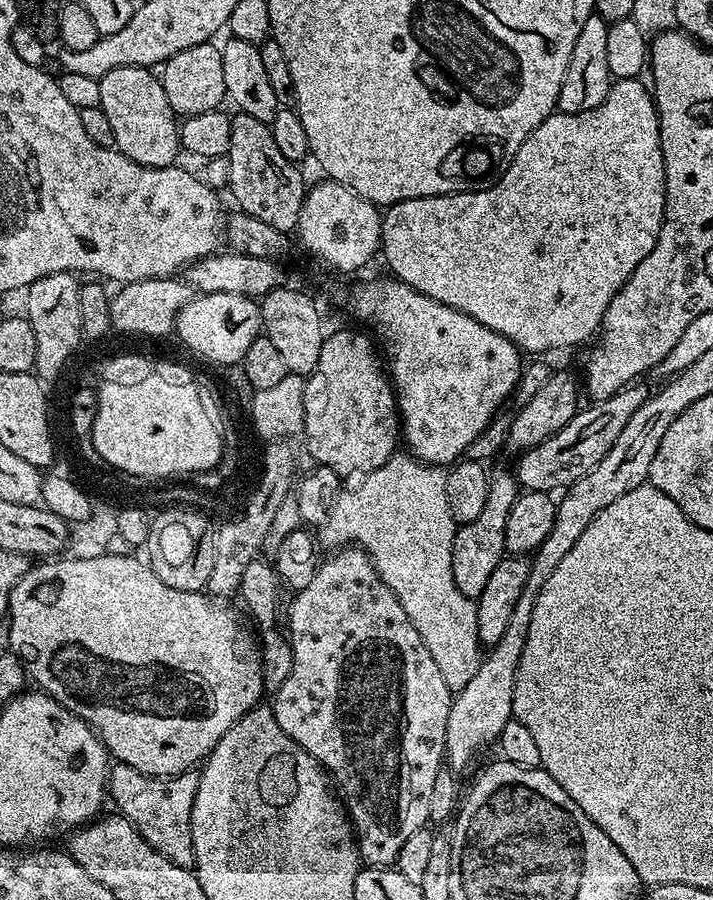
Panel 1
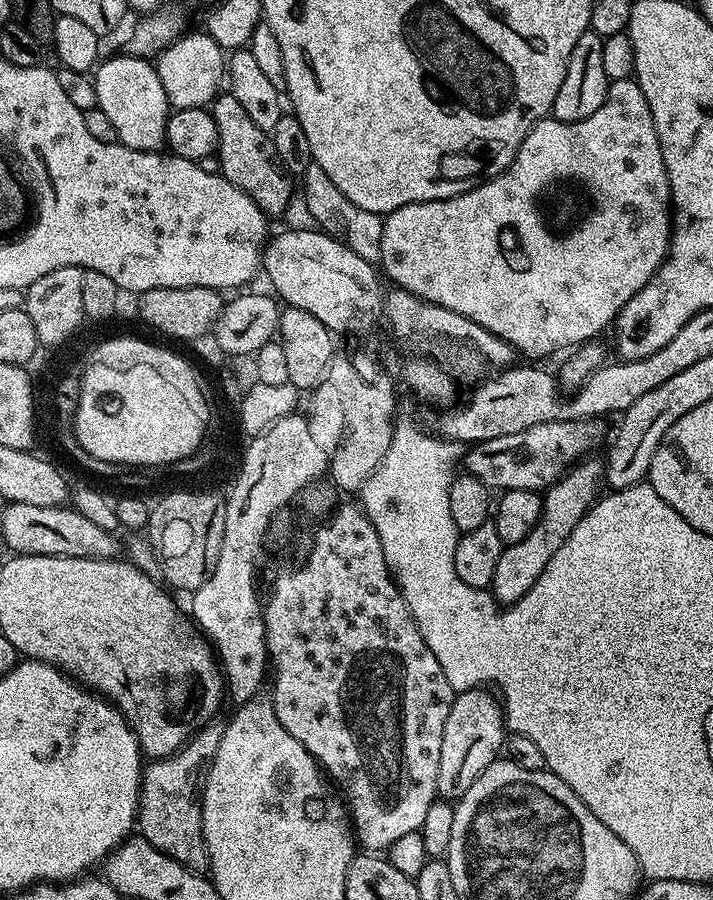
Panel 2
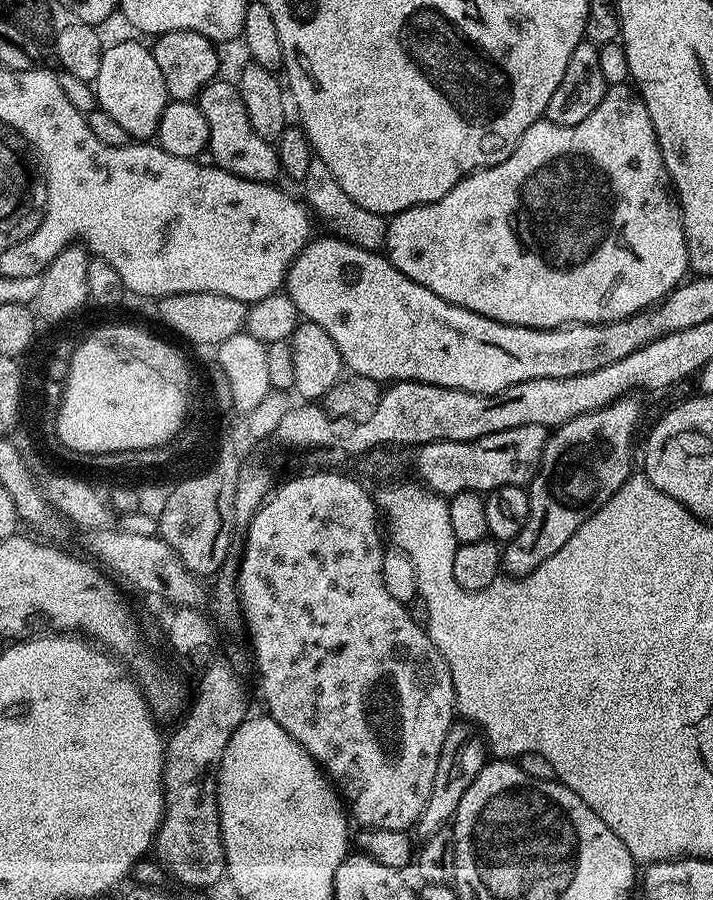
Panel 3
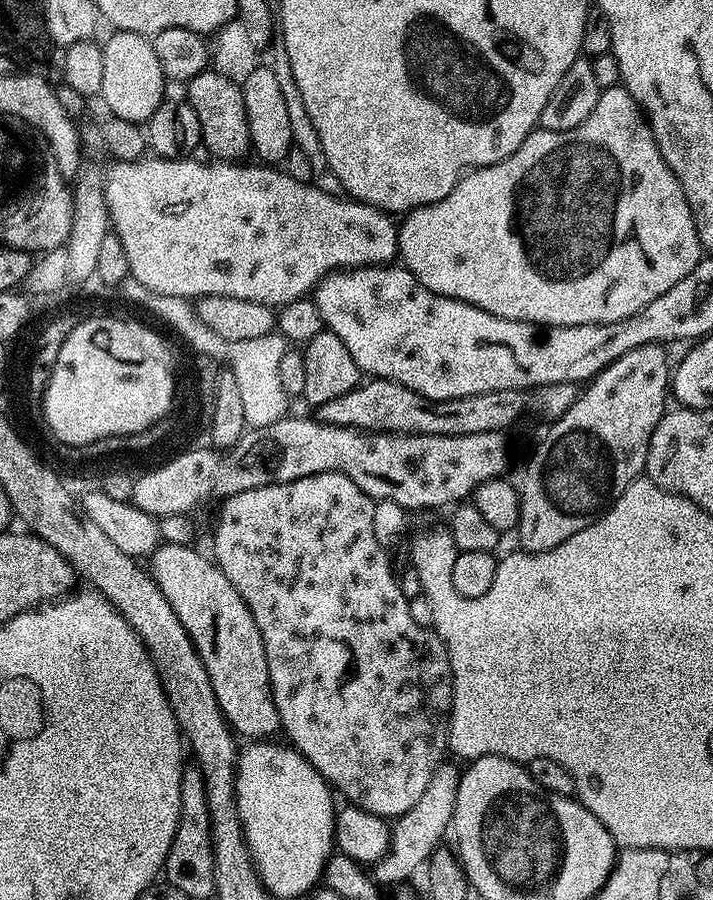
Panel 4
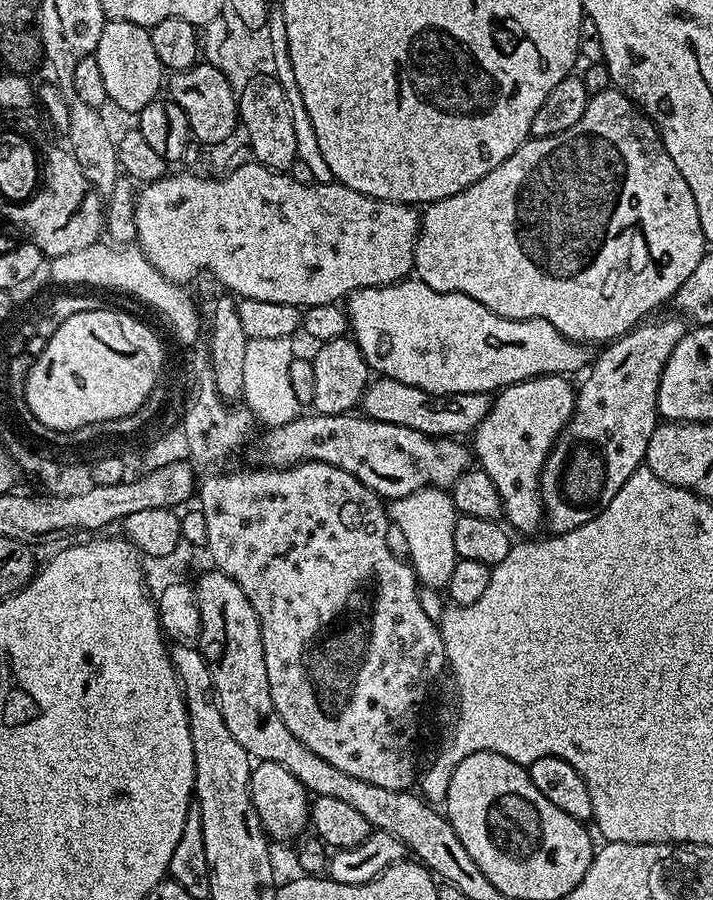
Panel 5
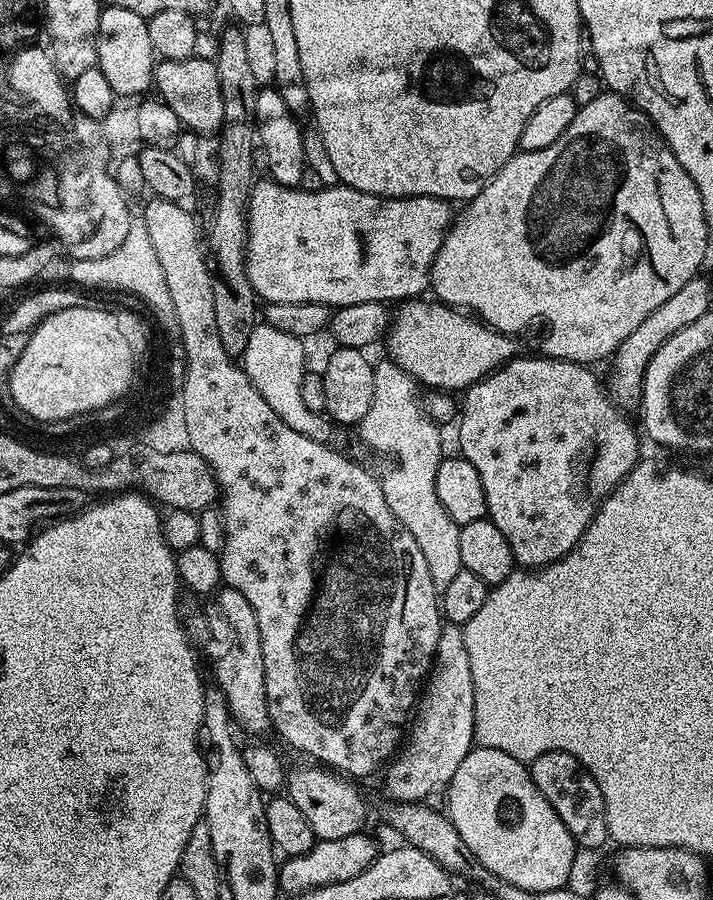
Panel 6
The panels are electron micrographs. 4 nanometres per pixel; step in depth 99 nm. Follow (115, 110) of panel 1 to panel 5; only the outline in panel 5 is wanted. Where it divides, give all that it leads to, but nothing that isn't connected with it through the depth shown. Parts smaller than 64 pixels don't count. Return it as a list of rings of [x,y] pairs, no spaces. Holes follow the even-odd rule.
[[[108,20],[95,50],[98,67],[102,69],[102,82],[106,82],[109,101],[124,112],[139,114],[152,100],[161,95],[166,80],[166,70],[154,54],[154,42],[150,42],[149,29],[134,22]]]

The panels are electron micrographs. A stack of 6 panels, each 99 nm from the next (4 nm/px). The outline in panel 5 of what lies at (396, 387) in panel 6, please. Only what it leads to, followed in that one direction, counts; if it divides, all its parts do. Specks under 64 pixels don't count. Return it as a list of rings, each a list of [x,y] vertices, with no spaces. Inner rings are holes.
[[[423,488],[414,494],[391,501],[390,520],[400,531],[404,544],[408,547],[406,559],[416,571],[417,581],[425,589],[447,589],[450,574],[458,559],[454,548],[454,526],[458,513],[451,495],[442,488]]]

